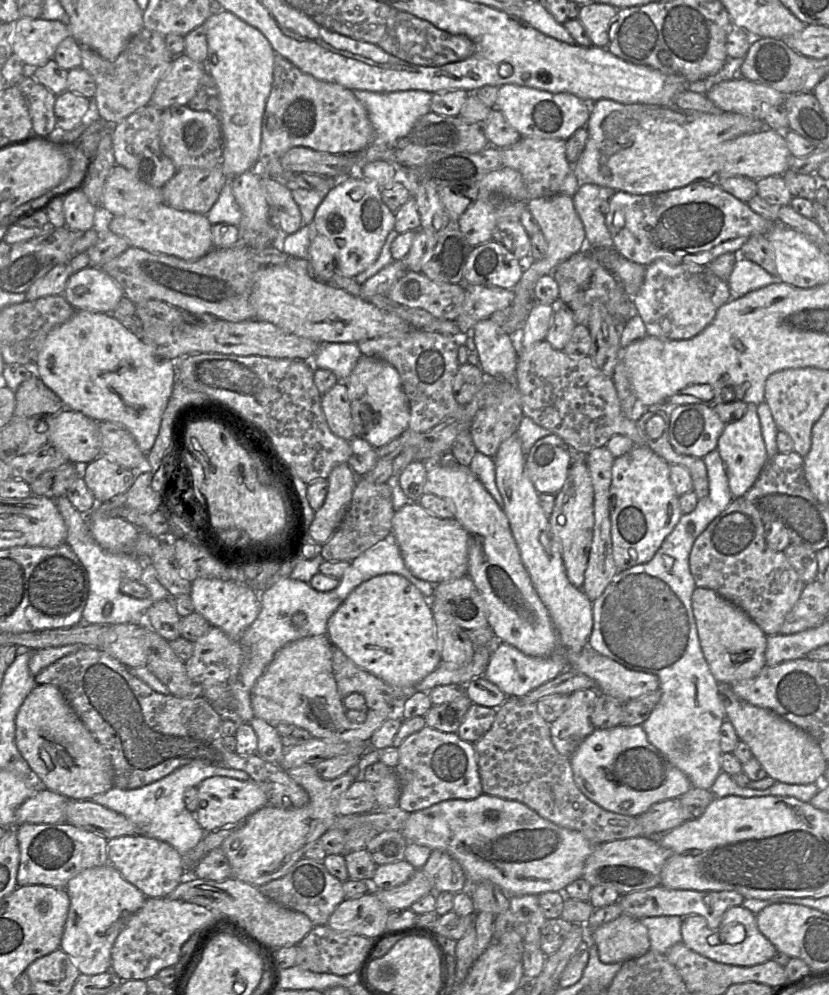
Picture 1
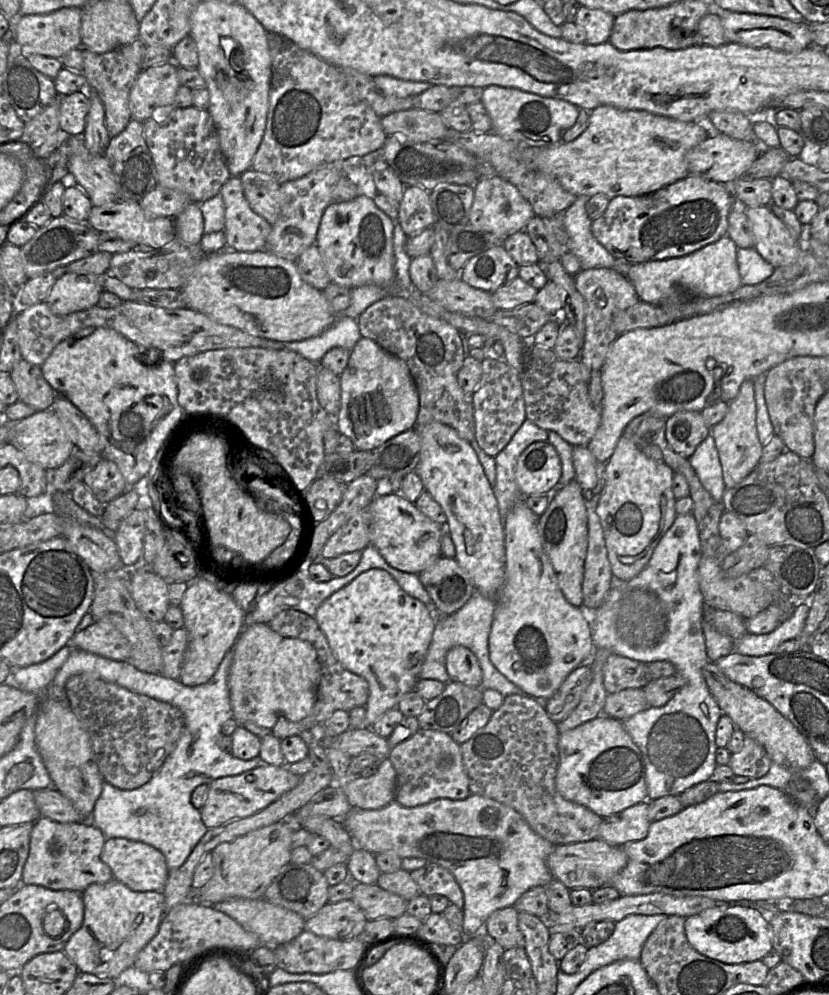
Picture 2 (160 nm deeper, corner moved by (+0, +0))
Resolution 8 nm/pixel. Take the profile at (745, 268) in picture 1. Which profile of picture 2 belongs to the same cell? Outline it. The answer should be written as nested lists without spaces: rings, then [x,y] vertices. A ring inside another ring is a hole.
[[[738,248],[737,262],[742,284],[759,284],[770,277],[775,268],[755,248]]]

